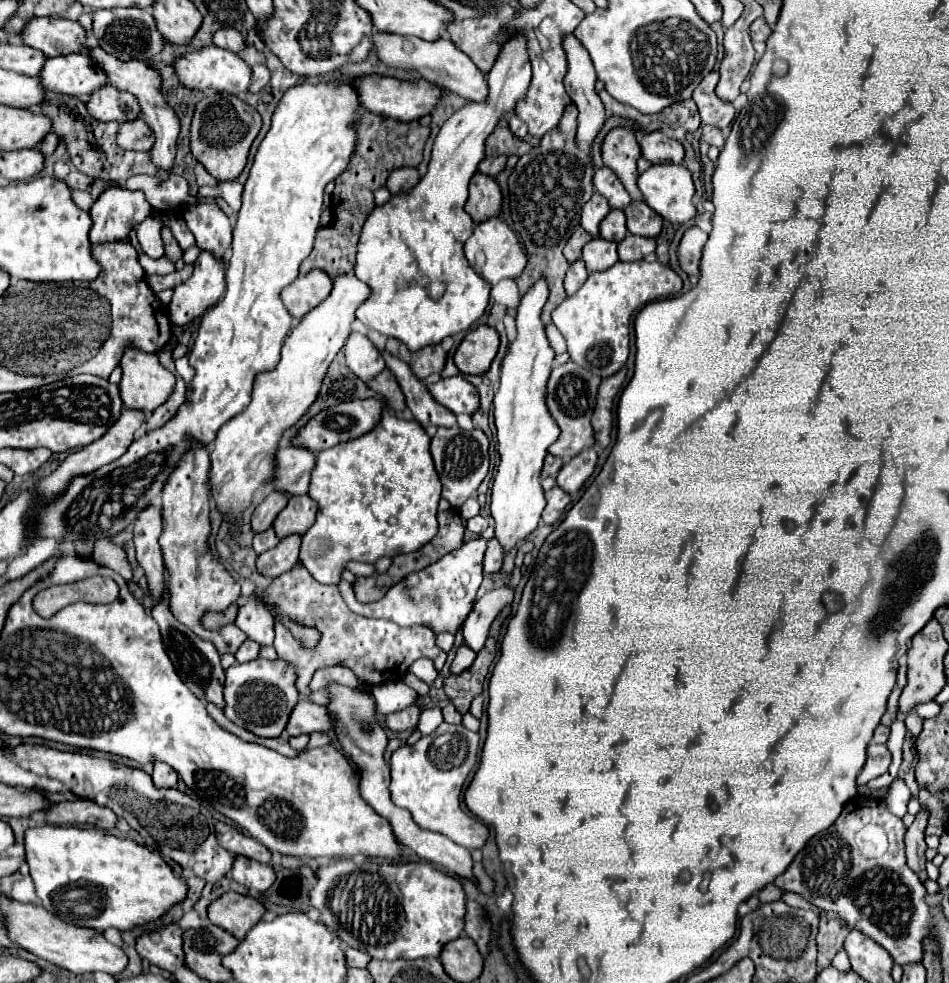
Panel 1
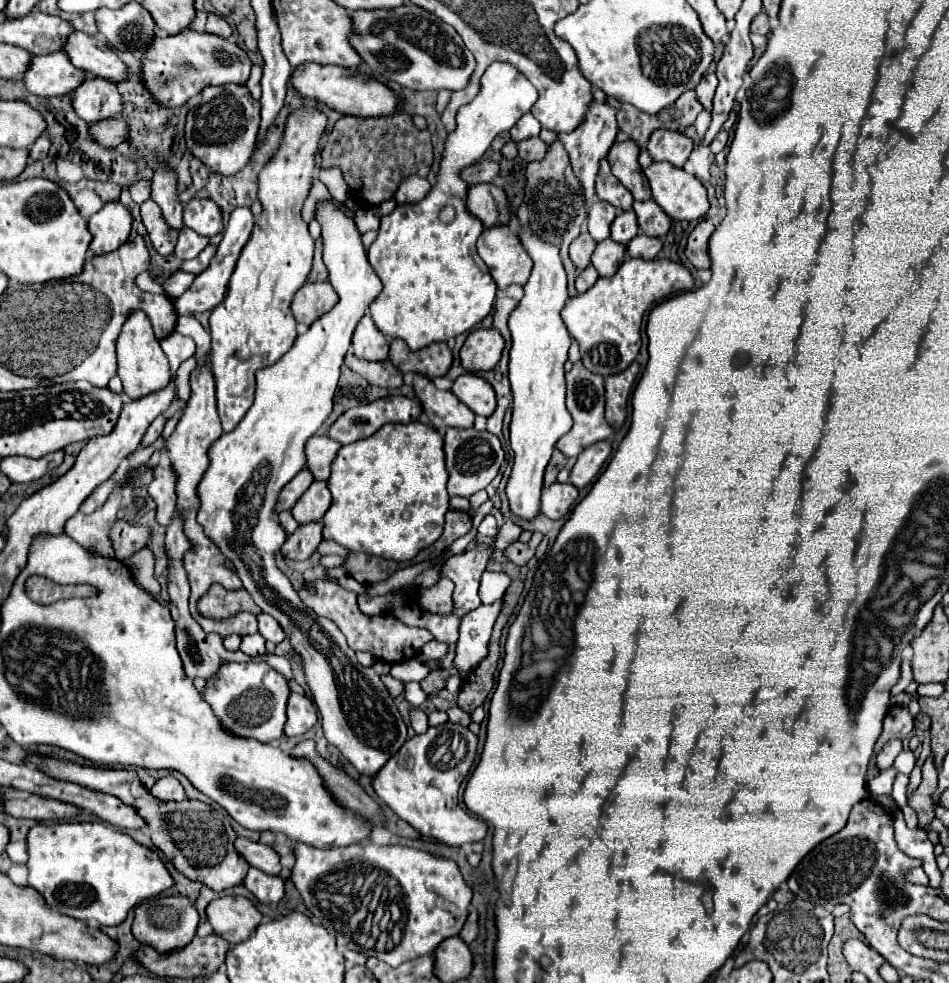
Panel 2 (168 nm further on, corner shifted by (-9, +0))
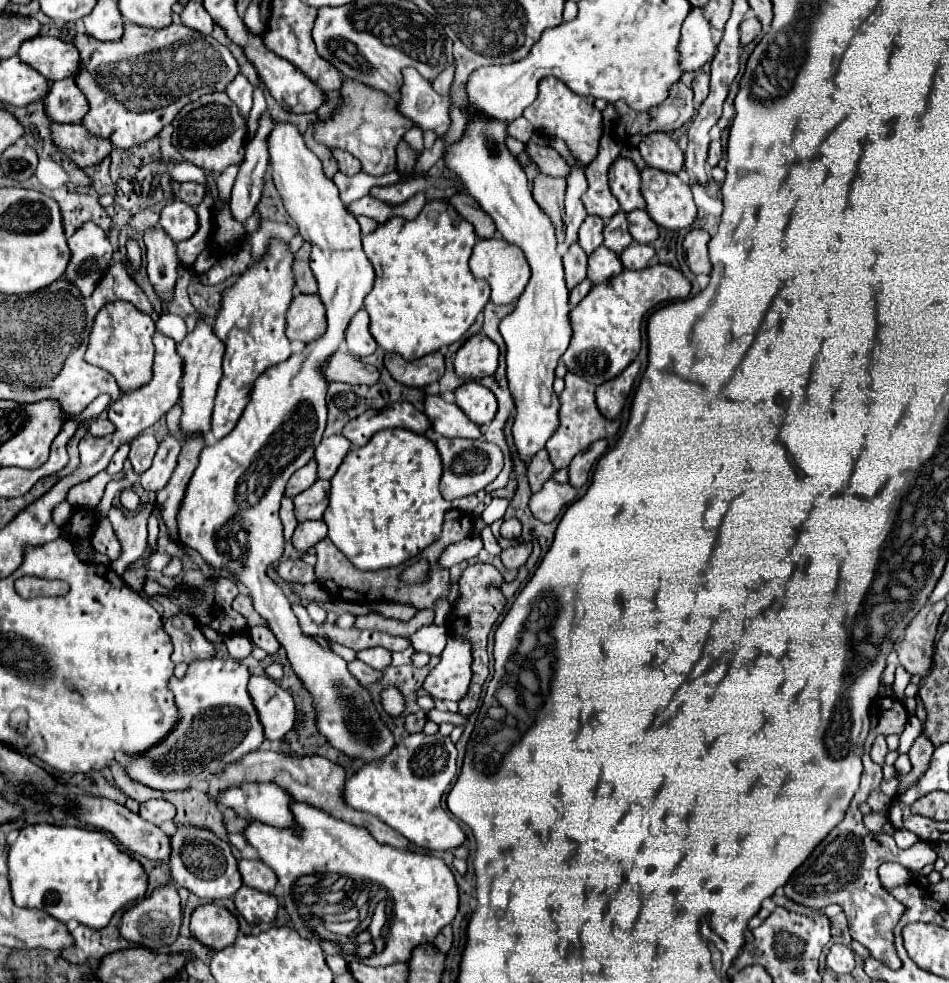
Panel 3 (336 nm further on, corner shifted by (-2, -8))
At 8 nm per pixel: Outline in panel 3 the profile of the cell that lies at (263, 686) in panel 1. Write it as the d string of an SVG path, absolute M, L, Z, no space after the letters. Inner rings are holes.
M210 659L210 661L198 661L188 667L188 673L184 679L172 679L170 689L176 695L176 705L182 715L178 729L174 729L174 735L166 737L166 743L160 743L154 751L148 751L146 755L134 757L132 765L126 767L130 779L144 783L152 789L164 789L164 791L178 791L186 787L196 787L206 785L206 781L222 769L224 765L230 765L244 755L256 751L264 743L264 727L258 719L258 713L254 709L252 697L248 693L248 667L242 665L236 659Z

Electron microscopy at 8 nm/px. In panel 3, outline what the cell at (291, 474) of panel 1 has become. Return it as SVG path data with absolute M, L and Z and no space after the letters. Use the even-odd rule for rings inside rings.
M342 435L322 439L314 457L318 465L318 479L330 479L336 473L342 459L346 457L348 449L350 449L350 441L346 441L346 437Z

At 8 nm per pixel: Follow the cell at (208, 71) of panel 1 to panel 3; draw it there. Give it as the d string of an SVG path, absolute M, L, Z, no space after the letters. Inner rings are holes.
M126 23L124 37L118 43L102 43L88 35L76 35L74 45L82 57L82 75L76 85L90 101L90 111L82 125L112 141L116 147L132 147L148 141L180 113L180 109L206 95L224 91L238 75L238 61L228 47L214 37L198 35L184 25L164 29L134 27Z

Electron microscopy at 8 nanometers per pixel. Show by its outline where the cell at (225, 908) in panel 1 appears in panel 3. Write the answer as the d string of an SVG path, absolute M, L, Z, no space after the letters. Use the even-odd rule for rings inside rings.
M214 903L200 905L192 913L190 931L200 943L208 945L214 951L230 947L236 939L240 923L236 915L232 915L226 907L218 907Z

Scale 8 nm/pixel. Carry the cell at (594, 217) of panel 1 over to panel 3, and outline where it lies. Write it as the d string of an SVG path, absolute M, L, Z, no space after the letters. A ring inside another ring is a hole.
M588 215L586 219L584 219L584 223L582 223L582 227L580 227L580 245L582 245L582 249L590 255L594 249L598 249L600 245L602 245L602 241L604 241L604 237L602 237L602 231L604 231L604 221L602 221L602 217L598 217L598 215Z

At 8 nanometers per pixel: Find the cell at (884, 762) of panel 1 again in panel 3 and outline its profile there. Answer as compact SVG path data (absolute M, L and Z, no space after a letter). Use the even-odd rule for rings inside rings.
M878 735L878 737L876 737L876 741L874 741L874 745L872 745L872 753L870 753L870 757L872 757L872 761L874 761L874 763L884 765L884 757L886 757L886 753L888 753L886 739L884 739L882 735Z

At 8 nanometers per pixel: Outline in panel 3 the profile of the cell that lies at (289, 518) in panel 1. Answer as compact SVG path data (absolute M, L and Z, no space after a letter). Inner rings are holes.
M318 479L312 487L294 497L294 515L298 523L322 519L322 513L328 507L328 489L330 483Z

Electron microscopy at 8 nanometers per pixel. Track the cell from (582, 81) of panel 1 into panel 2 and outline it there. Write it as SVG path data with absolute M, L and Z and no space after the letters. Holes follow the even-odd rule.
M595 103L589 107L585 121L571 133L561 133L559 141L565 145L565 151L569 153L569 161L573 167L573 175L579 179L585 195L585 205L589 205L595 199L595 177L599 171L599 161L607 157L607 151L615 143L617 135L617 121L615 121L615 109L603 103Z

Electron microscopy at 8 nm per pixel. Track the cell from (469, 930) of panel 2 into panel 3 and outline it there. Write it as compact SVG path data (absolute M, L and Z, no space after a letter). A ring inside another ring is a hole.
M448 925L448 927L444 927L444 929L440 931L440 935L438 935L438 939L434 941L434 945L436 945L442 953L448 953L450 947L452 947L452 941L454 941L454 935L452 935L452 927Z

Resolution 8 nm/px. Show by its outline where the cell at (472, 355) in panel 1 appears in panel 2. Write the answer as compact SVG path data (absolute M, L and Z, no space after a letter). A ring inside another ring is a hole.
M475 329L461 347L461 365L467 371L491 371L503 353L505 341L497 329Z

